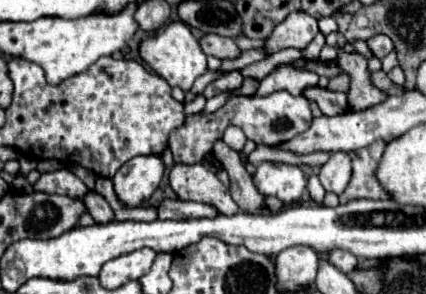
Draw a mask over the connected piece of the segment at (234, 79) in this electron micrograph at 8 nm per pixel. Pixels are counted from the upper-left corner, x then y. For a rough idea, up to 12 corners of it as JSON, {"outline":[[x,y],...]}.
{"outline":[[238,70],[224,74],[204,90],[206,98],[238,90],[244,82]]}

